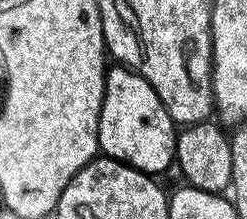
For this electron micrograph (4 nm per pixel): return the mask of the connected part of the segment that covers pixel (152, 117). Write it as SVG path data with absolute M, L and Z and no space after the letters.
M108 67L99 115L100 153L138 172L156 174L172 167L176 135L177 125L169 118L161 98L157 98L157 90L129 67Z

